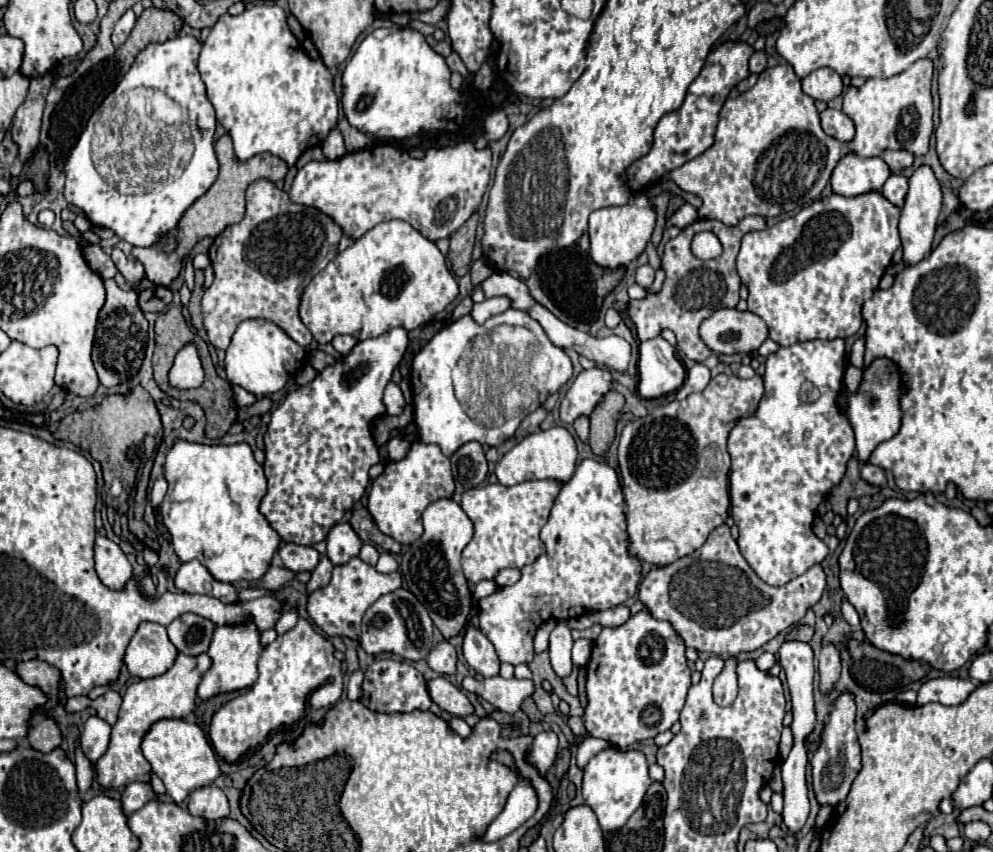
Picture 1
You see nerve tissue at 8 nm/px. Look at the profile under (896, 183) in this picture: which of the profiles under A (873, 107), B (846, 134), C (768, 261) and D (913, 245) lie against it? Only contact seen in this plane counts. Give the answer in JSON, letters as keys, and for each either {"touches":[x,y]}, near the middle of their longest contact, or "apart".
{"A":"apart","B":"apart","C":{"touches":[889,199]},"D":{"touches":[906,193]}}

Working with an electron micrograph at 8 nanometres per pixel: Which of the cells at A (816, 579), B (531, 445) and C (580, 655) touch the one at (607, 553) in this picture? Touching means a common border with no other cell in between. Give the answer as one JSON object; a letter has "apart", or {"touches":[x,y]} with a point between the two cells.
{"A":{"touches":[638,586]},"B":{"touches":[572,475]},"C":"apart"}

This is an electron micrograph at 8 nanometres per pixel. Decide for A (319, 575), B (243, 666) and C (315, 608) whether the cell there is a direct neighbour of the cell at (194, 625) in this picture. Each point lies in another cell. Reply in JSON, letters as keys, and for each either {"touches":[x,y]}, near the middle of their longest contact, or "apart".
{"A":"apart","B":{"touches":[211,639]},"C":"apart"}

